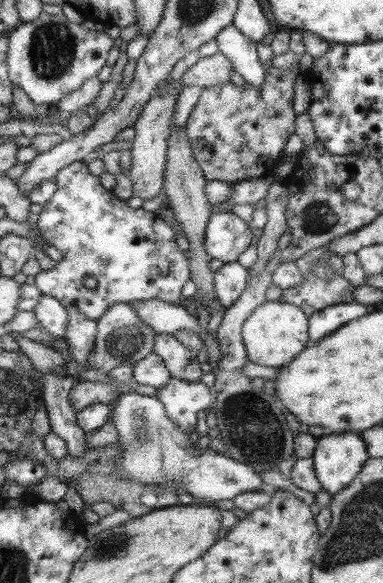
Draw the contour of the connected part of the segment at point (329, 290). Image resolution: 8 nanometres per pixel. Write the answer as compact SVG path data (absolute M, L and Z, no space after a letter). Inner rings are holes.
M313 250L297 260L297 266L303 270L305 281L291 289L285 289L281 301L300 306L310 317L328 306L354 302L353 292L357 286L344 276L344 257L333 254L328 260L335 269L335 276L331 280L323 280L313 274L313 263L325 256L327 254L318 254L317 250Z

